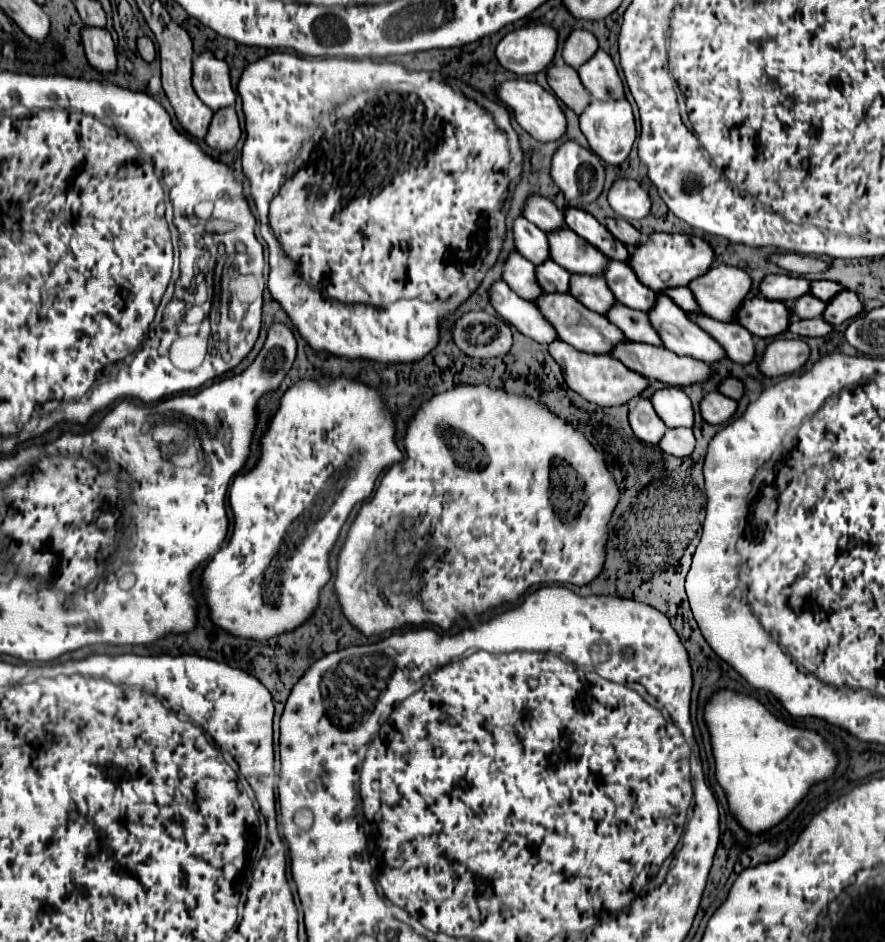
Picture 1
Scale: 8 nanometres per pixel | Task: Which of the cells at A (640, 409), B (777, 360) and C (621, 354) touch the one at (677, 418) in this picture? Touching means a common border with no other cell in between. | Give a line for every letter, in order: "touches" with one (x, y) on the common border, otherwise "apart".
A: touches (656, 414)
B: apart
C: touches (674, 385)

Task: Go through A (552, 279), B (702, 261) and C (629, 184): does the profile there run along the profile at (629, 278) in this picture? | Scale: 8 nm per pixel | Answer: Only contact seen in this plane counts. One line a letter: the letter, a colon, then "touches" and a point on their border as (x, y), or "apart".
A: apart
B: touches (639, 279)
C: apart

